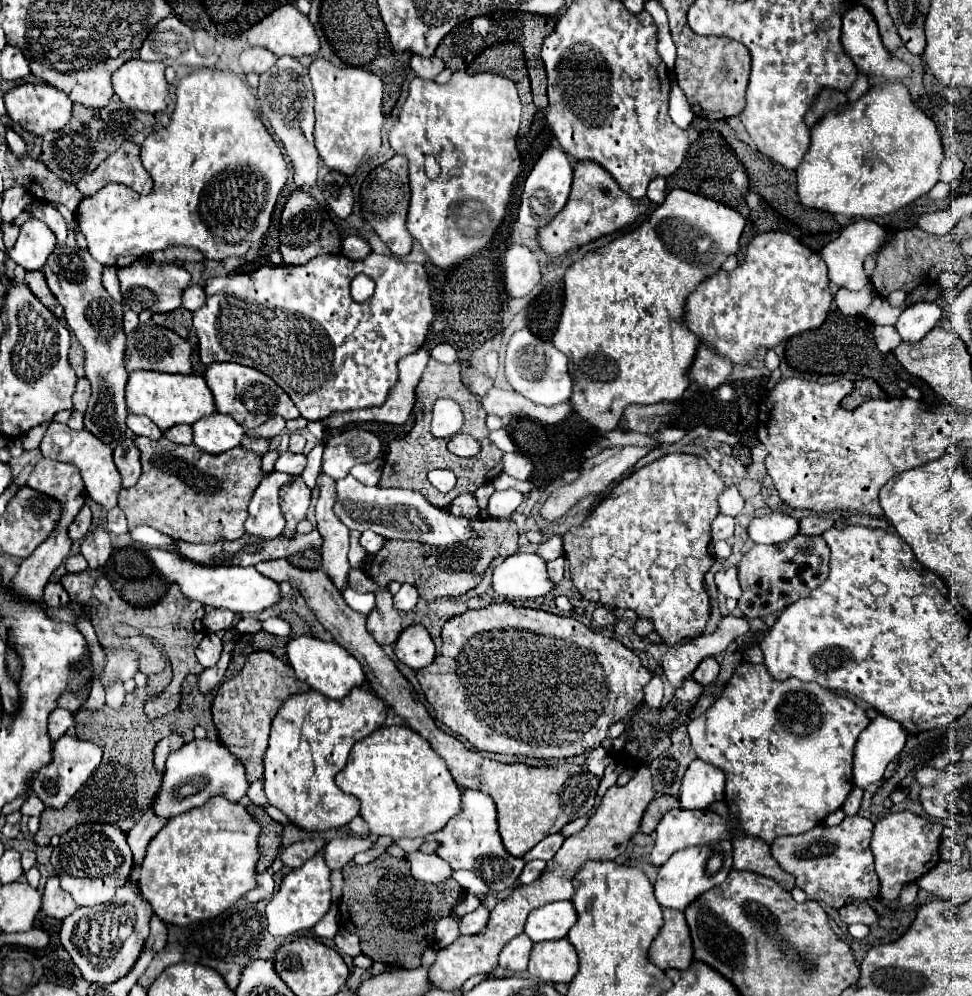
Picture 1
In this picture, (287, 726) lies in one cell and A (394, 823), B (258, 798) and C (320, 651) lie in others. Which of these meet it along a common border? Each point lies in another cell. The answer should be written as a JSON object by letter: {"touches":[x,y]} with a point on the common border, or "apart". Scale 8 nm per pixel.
{"A":{"touches":[346,764]},"B":{"touches":[264,792]},"C":{"touches":[335,698]}}

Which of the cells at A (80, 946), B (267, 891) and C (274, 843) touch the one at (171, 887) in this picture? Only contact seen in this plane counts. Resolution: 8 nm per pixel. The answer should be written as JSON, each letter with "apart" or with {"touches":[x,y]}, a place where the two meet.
{"A":{"touches":[146,901]},"B":{"touches":[253,887]},"C":{"touches":[258,836]}}

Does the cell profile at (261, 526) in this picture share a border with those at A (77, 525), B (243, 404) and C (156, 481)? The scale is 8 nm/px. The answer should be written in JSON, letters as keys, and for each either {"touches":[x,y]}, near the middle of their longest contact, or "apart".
{"A":"apart","B":"apart","C":{"touches":[248,503]}}

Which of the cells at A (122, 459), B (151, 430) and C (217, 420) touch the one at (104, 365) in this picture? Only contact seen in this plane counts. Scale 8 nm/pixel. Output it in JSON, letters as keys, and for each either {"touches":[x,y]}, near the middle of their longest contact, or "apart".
{"A":{"touches":[119,442]},"B":{"touches":[125,422]},"C":"apart"}

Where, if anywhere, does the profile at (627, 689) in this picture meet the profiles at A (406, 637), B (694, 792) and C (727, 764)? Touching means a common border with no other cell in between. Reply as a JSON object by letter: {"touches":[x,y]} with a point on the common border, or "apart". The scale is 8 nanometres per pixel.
{"A":{"touches":[427,665]},"B":"apart","C":"apart"}

